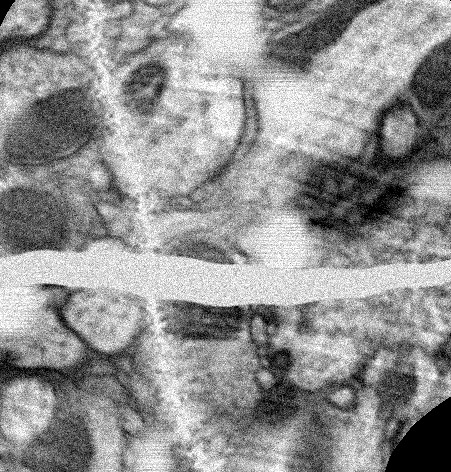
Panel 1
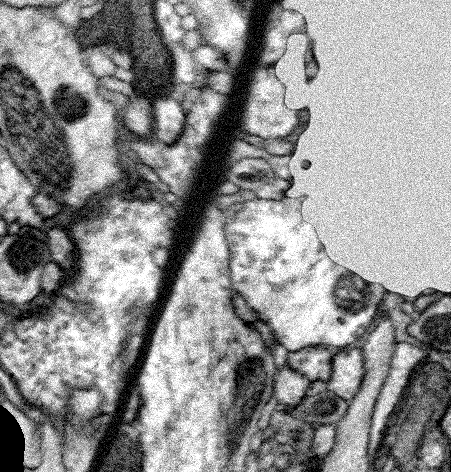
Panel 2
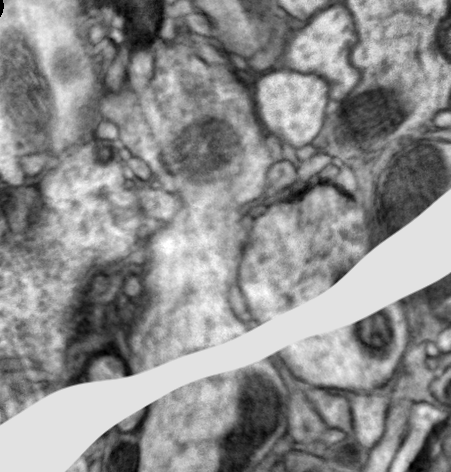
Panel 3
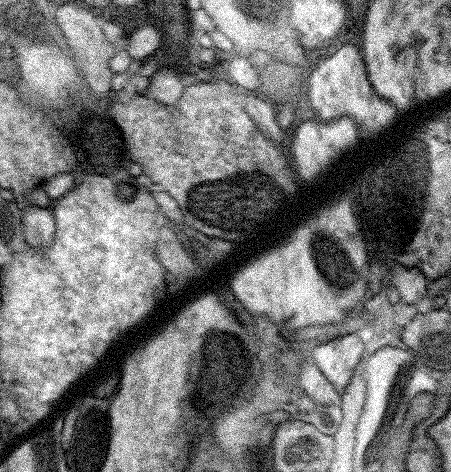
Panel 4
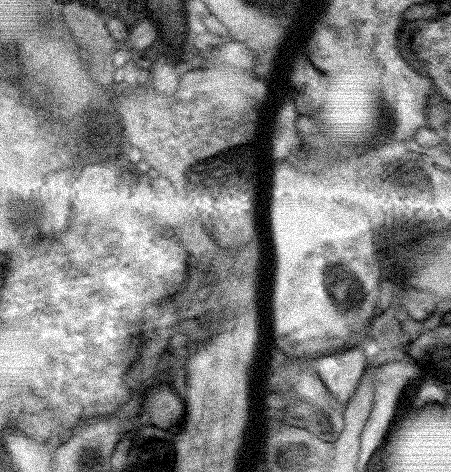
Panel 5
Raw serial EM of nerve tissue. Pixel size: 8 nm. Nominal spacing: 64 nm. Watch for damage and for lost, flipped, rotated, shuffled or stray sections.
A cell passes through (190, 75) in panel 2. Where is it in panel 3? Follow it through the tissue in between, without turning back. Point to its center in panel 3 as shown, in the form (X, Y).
(169, 28)

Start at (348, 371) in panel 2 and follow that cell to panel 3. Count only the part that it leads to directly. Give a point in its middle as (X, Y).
(369, 412)

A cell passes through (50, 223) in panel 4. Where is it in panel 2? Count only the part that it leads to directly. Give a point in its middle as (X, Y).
(53, 275)

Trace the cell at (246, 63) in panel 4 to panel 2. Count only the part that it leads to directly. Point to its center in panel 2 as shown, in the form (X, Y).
(210, 57)

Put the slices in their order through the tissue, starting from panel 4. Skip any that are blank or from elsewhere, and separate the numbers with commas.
4, 5, 1, 3, 2

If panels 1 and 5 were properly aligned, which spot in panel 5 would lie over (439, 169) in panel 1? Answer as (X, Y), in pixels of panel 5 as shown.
(107, 403)

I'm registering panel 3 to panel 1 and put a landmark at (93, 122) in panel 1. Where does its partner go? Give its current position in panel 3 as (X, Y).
(382, 223)

